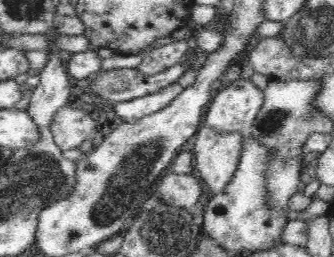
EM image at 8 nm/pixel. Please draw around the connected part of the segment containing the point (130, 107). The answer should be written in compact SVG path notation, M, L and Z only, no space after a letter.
M175 82L175 84L155 92L155 94L147 94L147 96L141 96L141 98L135 98L127 102L114 103L111 108L116 112L116 116L120 116L124 121L134 122L140 120L142 116L163 110L171 100L177 98L181 90L182 86Z

